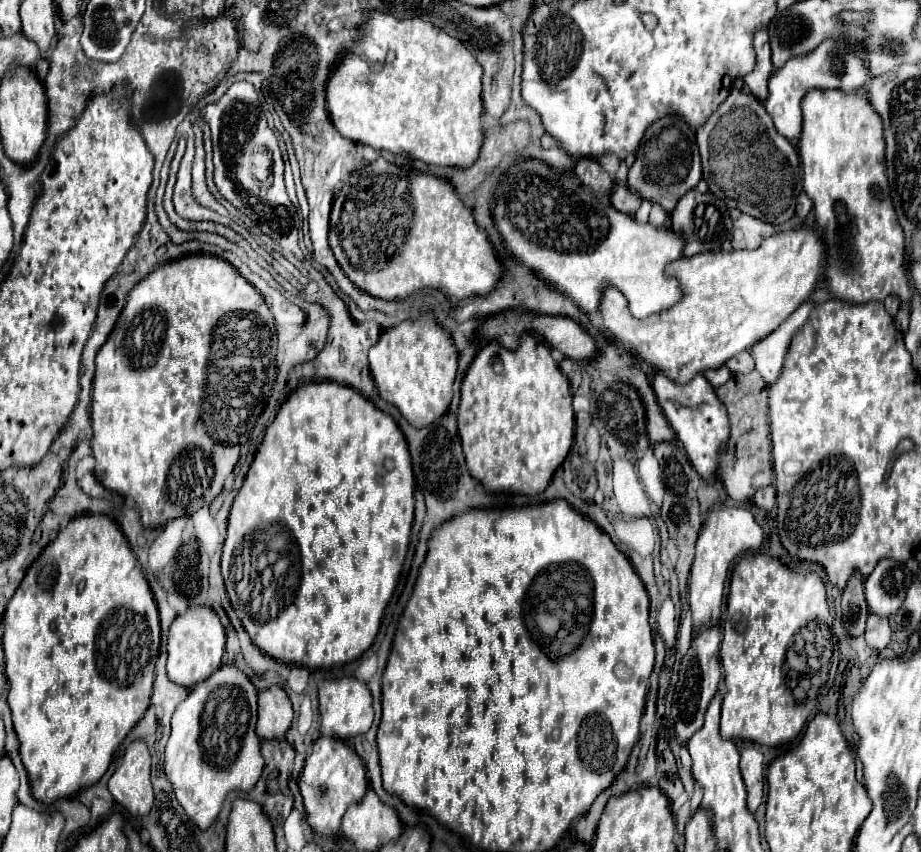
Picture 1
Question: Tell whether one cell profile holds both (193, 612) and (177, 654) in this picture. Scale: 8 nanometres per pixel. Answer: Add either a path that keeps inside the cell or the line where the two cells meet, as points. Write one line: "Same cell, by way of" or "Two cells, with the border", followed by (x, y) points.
Same cell, by way of (179, 654)

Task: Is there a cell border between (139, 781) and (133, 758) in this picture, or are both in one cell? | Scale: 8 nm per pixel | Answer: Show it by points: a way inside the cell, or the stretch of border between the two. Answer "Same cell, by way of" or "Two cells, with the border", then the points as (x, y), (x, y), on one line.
Same cell, by way of (136, 781), (127, 765)

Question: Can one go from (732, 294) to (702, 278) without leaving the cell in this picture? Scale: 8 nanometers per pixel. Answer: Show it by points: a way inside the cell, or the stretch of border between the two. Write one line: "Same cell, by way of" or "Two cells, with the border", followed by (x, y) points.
Same cell, by way of (717, 273)

